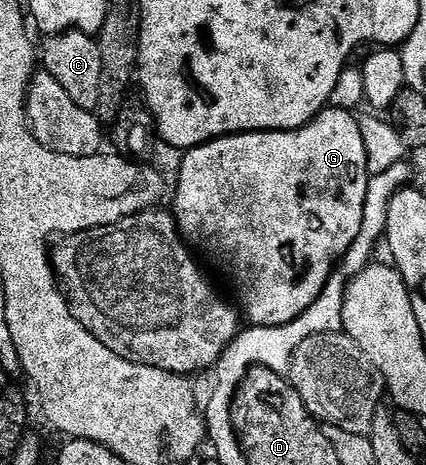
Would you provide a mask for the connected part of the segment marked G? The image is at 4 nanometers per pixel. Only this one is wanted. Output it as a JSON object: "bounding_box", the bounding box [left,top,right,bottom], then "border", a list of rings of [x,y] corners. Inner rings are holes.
{"bounding_box":[173,108,369,326],"border":[[[325,108],[308,126],[302,126],[300,130],[229,134],[226,138],[206,142],[204,146],[195,146],[192,150],[186,151],[182,158],[183,163],[179,166],[179,183],[175,186],[173,213],[175,221],[179,223],[179,233],[182,234],[184,242],[188,247],[198,251],[200,255],[203,253],[205,257],[212,258],[235,281],[235,286],[239,289],[238,309],[242,311],[250,325],[280,326],[297,320],[297,316],[301,316],[301,312],[305,312],[305,308],[309,308],[309,304],[313,304],[313,300],[317,300],[317,296],[321,296],[325,284],[335,273],[337,263],[342,259],[343,253],[353,244],[353,240],[357,240],[357,232],[361,232],[369,175],[365,156],[365,140],[361,140],[359,118],[349,110]]]}

